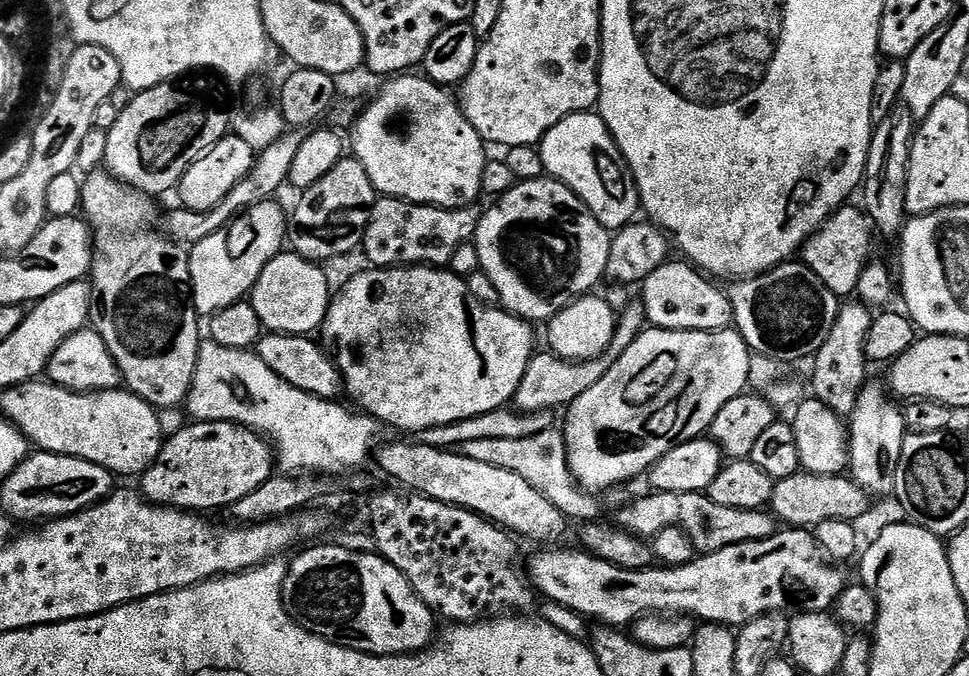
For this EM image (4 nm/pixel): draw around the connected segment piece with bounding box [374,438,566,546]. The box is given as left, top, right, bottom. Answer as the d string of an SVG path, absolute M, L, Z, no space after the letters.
M396 439L400 440L393 444L381 443L375 449L374 460L380 463L381 470L390 479L400 483L397 485L443 504L468 508L517 537L537 540L540 543L537 545L544 546L549 542L559 541L556 539L564 532L565 516L521 475L461 456L456 450L435 448L419 442L407 444L404 441L407 439Z

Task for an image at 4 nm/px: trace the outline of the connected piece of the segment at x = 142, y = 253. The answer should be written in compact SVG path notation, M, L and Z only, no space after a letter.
M96 172L89 180L85 179L83 181L82 198L80 199L82 216L88 222L94 245L92 249L92 270L90 273L90 283L94 297L94 303L90 313L91 327L102 338L102 342L106 342L106 346L118 366L127 391L133 392L135 396L141 396L146 403L152 405L157 410L180 408L187 401L190 390L192 389L194 370L198 362L198 350L202 343L202 320L192 301L192 279L190 278L190 262L188 261L190 255L189 249L177 244L175 240L169 238L163 231L160 231L161 233L156 232L156 223L159 220L161 223L162 212L160 216L159 210L156 209L157 201L153 197L147 196L144 192L137 190L137 188L132 188L128 184L122 183L121 180L117 180L111 174L101 172Z

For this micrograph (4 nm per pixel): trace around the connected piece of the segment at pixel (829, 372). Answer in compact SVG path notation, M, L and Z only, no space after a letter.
M852 298L841 303L840 313L834 322L834 330L830 330L830 338L826 338L826 342L816 351L811 361L811 395L826 406L830 406L830 410L834 410L834 414L842 418L851 417L854 406L858 406L858 394L864 389L870 376L870 361L866 349L873 319L873 309L861 304L859 299Z

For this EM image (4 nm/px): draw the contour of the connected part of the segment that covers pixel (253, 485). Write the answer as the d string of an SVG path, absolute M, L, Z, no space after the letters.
M201 420L185 423L182 430L161 443L158 458L142 473L138 488L147 503L156 504L160 508L179 508L182 512L212 514L208 512L215 508L226 510L231 504L238 502L238 498L246 498L246 494L258 490L258 486L262 486L262 482L266 482L273 474L274 448L264 437L241 424Z

